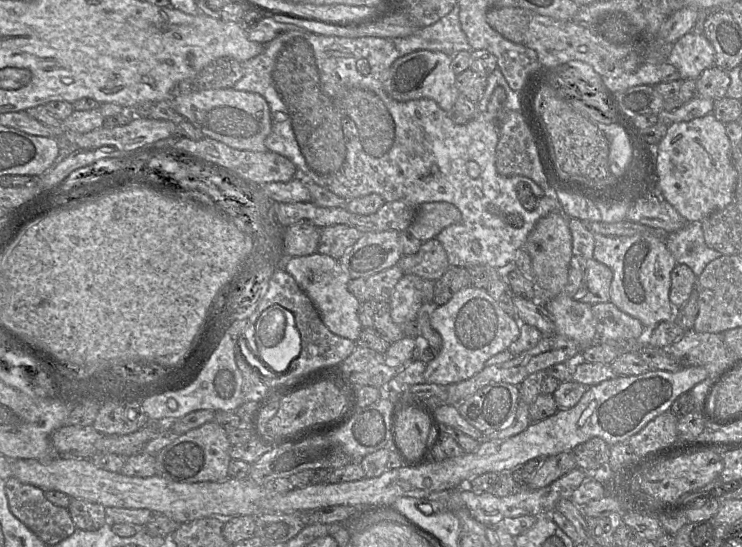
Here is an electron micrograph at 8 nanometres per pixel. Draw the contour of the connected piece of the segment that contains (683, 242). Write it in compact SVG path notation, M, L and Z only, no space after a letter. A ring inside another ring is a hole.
M701 221L688 222L683 229L668 233L665 243L677 264L687 265L697 278L709 262L722 255L706 245Z

